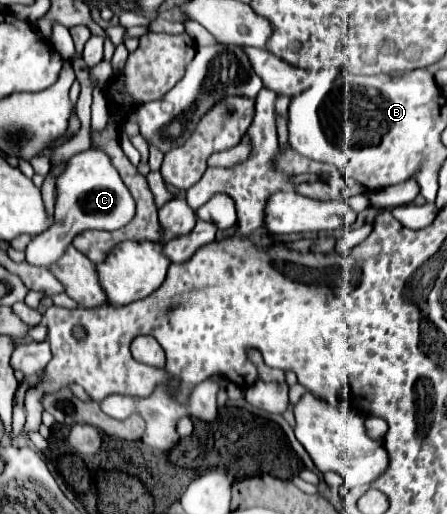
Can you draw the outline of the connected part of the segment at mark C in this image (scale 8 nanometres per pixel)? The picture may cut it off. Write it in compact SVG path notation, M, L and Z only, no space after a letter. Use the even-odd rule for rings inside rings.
M86 150L70 158L64 174L58 178L58 194L56 194L56 212L54 216L58 222L46 230L46 234L38 234L38 238L32 238L26 246L26 260L36 266L48 266L56 262L66 246L70 246L72 238L84 230L96 228L96 230L118 230L124 224L128 224L134 218L134 200L120 180L116 168L112 166L110 158L98 150Z

